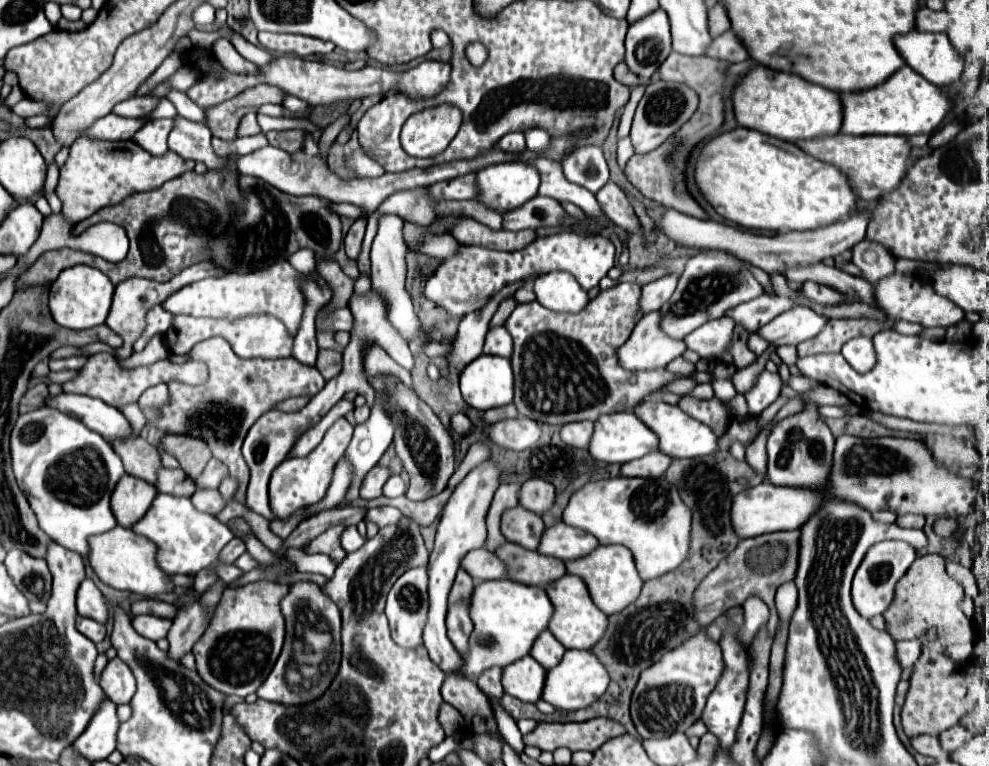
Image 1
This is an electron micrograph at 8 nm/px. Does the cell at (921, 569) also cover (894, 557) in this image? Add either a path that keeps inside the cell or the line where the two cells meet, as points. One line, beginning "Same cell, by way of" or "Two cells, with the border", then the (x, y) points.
Two cells, with the border (883, 615), (892, 603), (898, 580), (906, 574), (908, 568), (911, 568), (911, 565), (918, 556)

